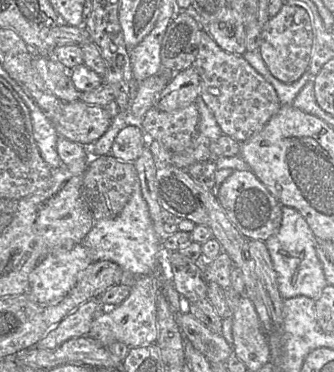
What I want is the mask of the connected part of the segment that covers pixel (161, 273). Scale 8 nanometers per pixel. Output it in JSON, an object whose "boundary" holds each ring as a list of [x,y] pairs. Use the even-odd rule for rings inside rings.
{"boundary":[[[135,183],[130,199],[123,210],[113,219],[95,221],[92,229],[82,241],[92,262],[112,261],[124,271],[135,275],[153,275],[166,296],[171,309],[180,313],[180,294],[173,284],[169,252],[163,247],[163,239],[157,234],[151,220],[147,203],[142,197],[140,184]]]}

